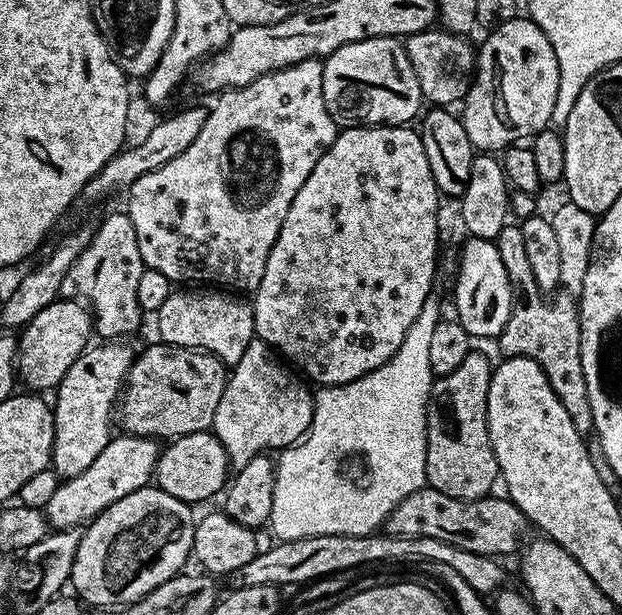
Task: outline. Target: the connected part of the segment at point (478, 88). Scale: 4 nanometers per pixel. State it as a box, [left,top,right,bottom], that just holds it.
[463,18,559,154]

